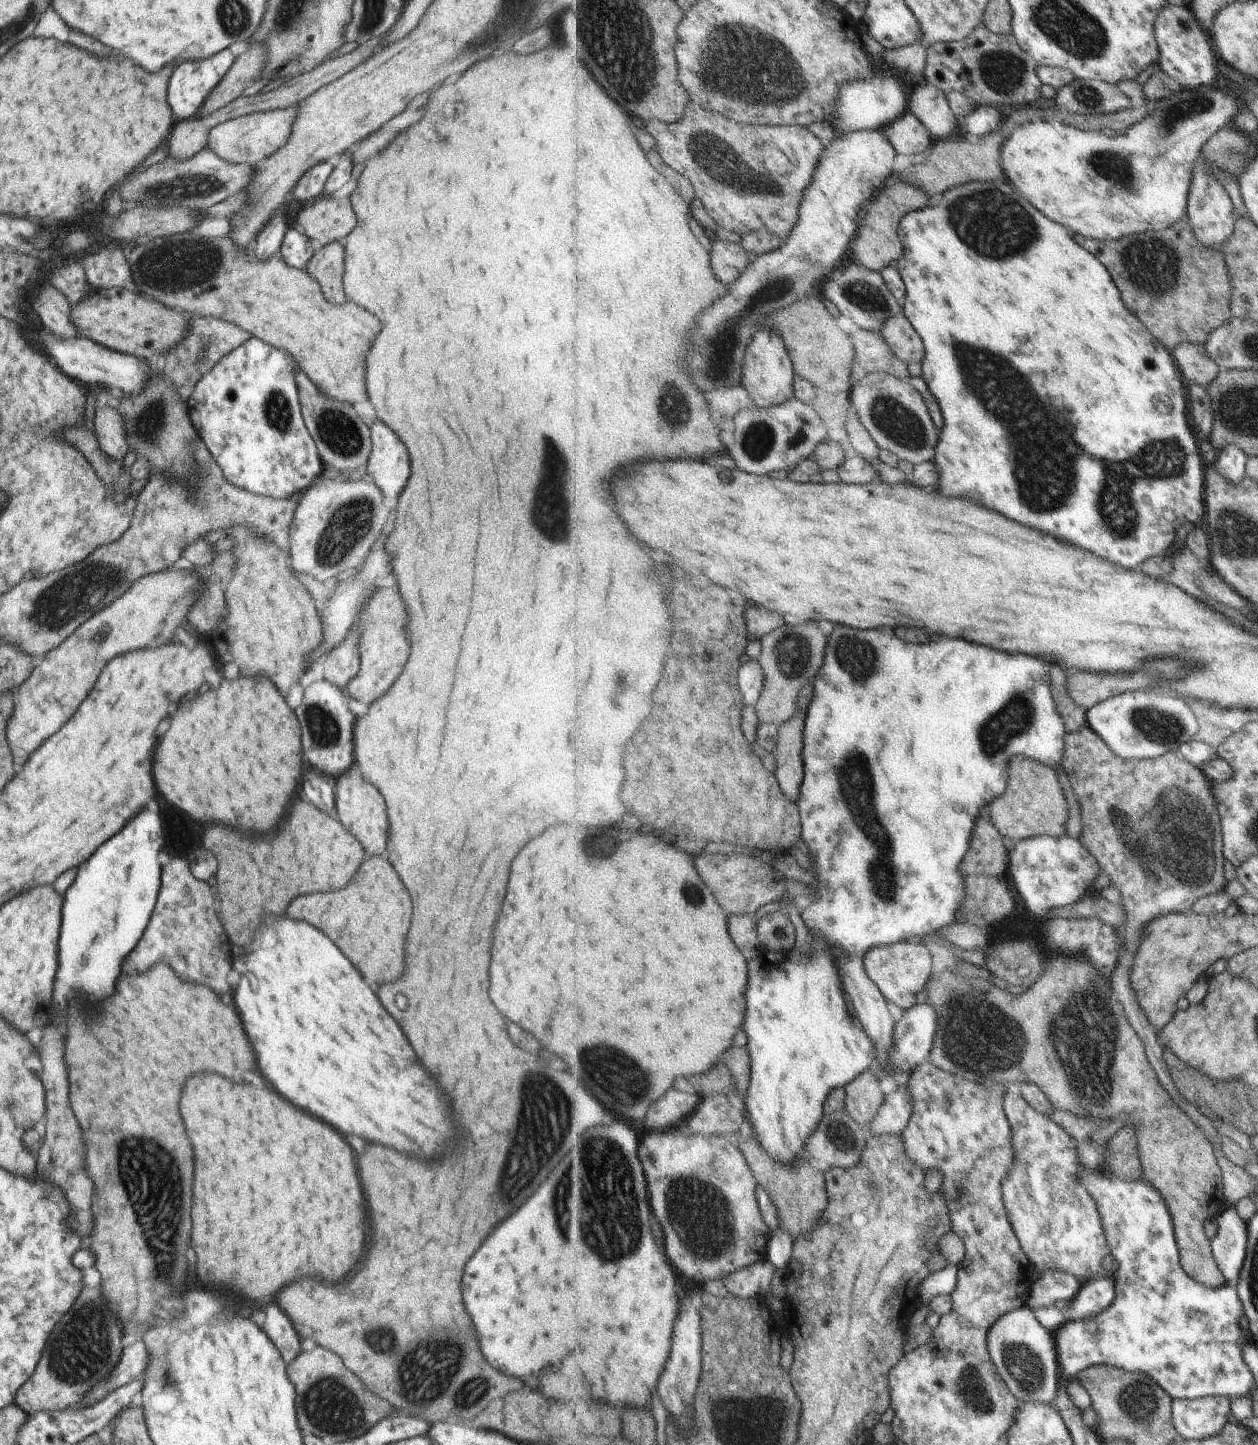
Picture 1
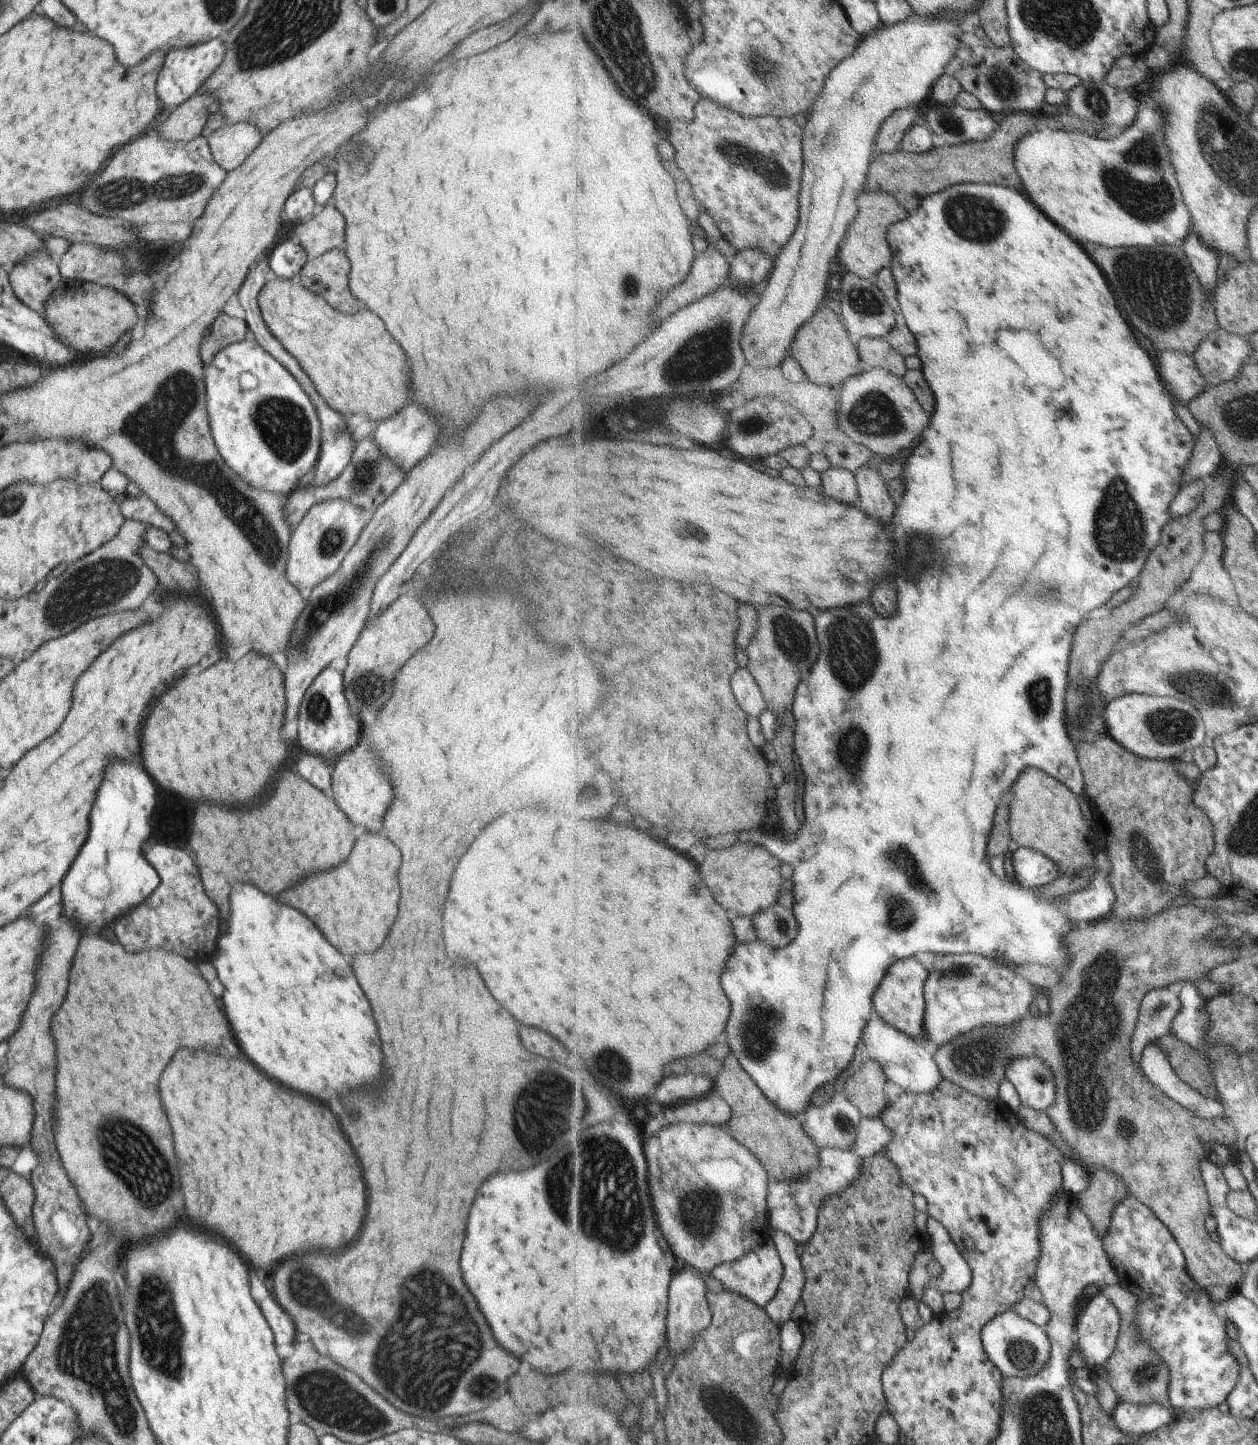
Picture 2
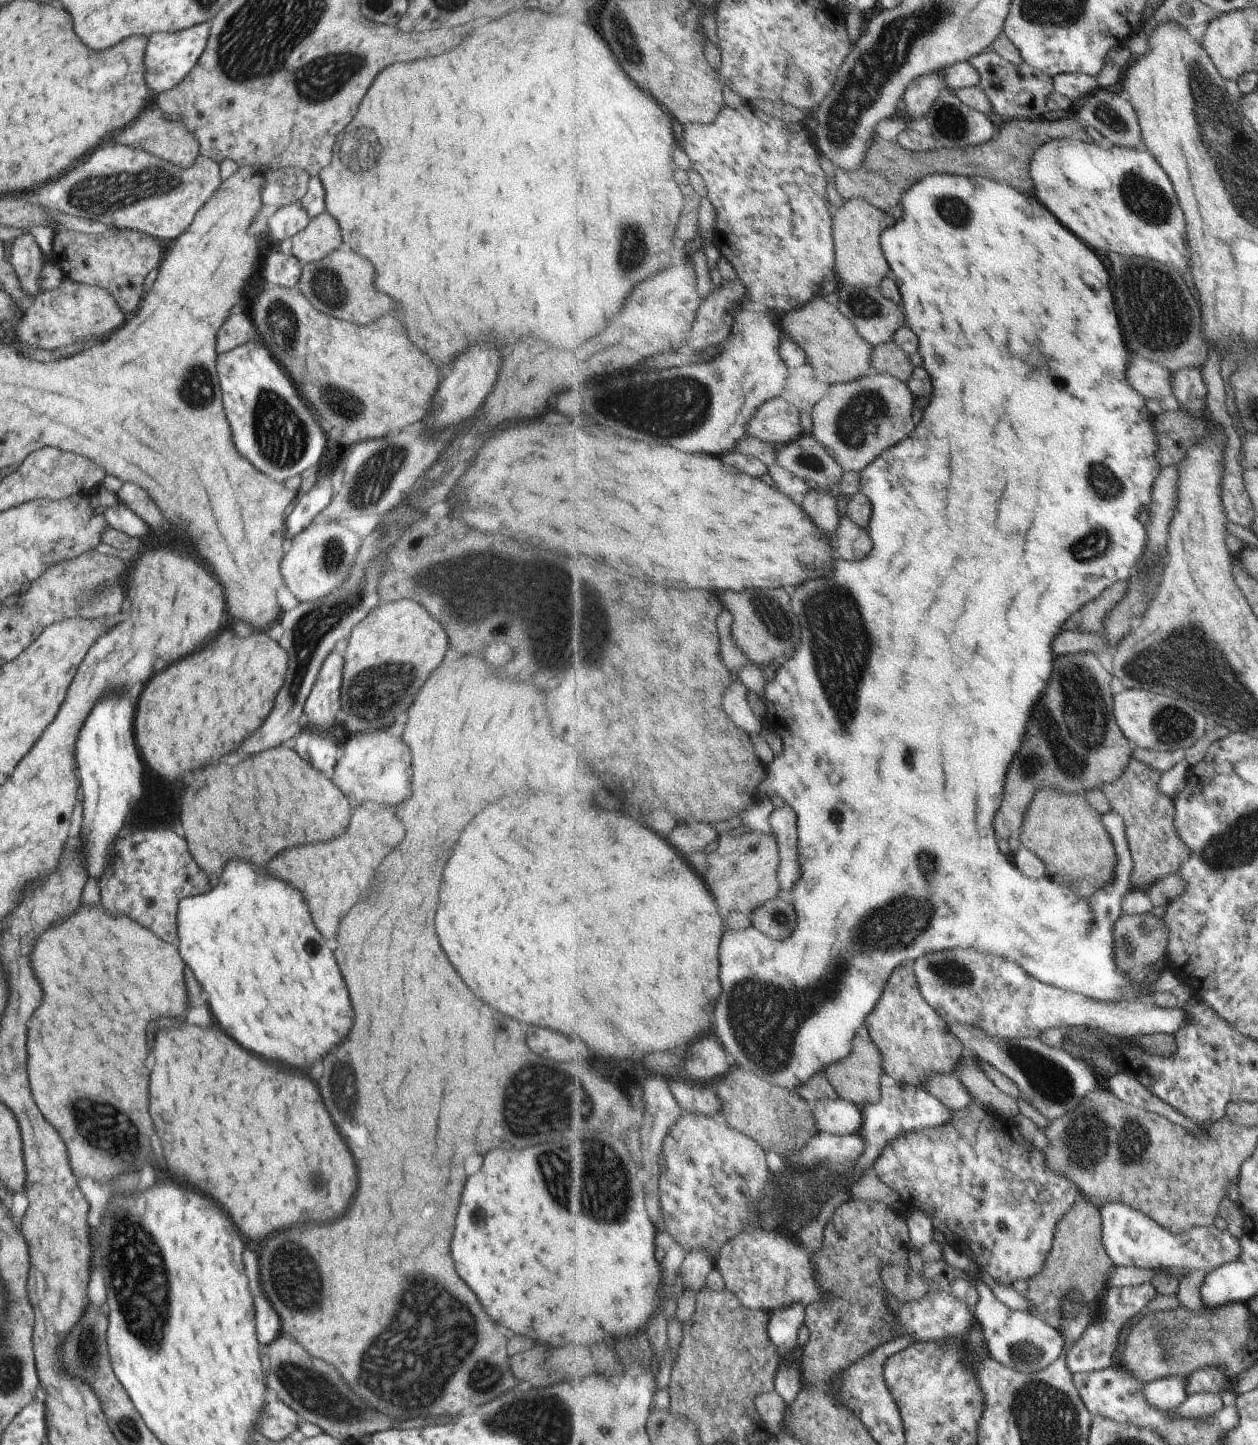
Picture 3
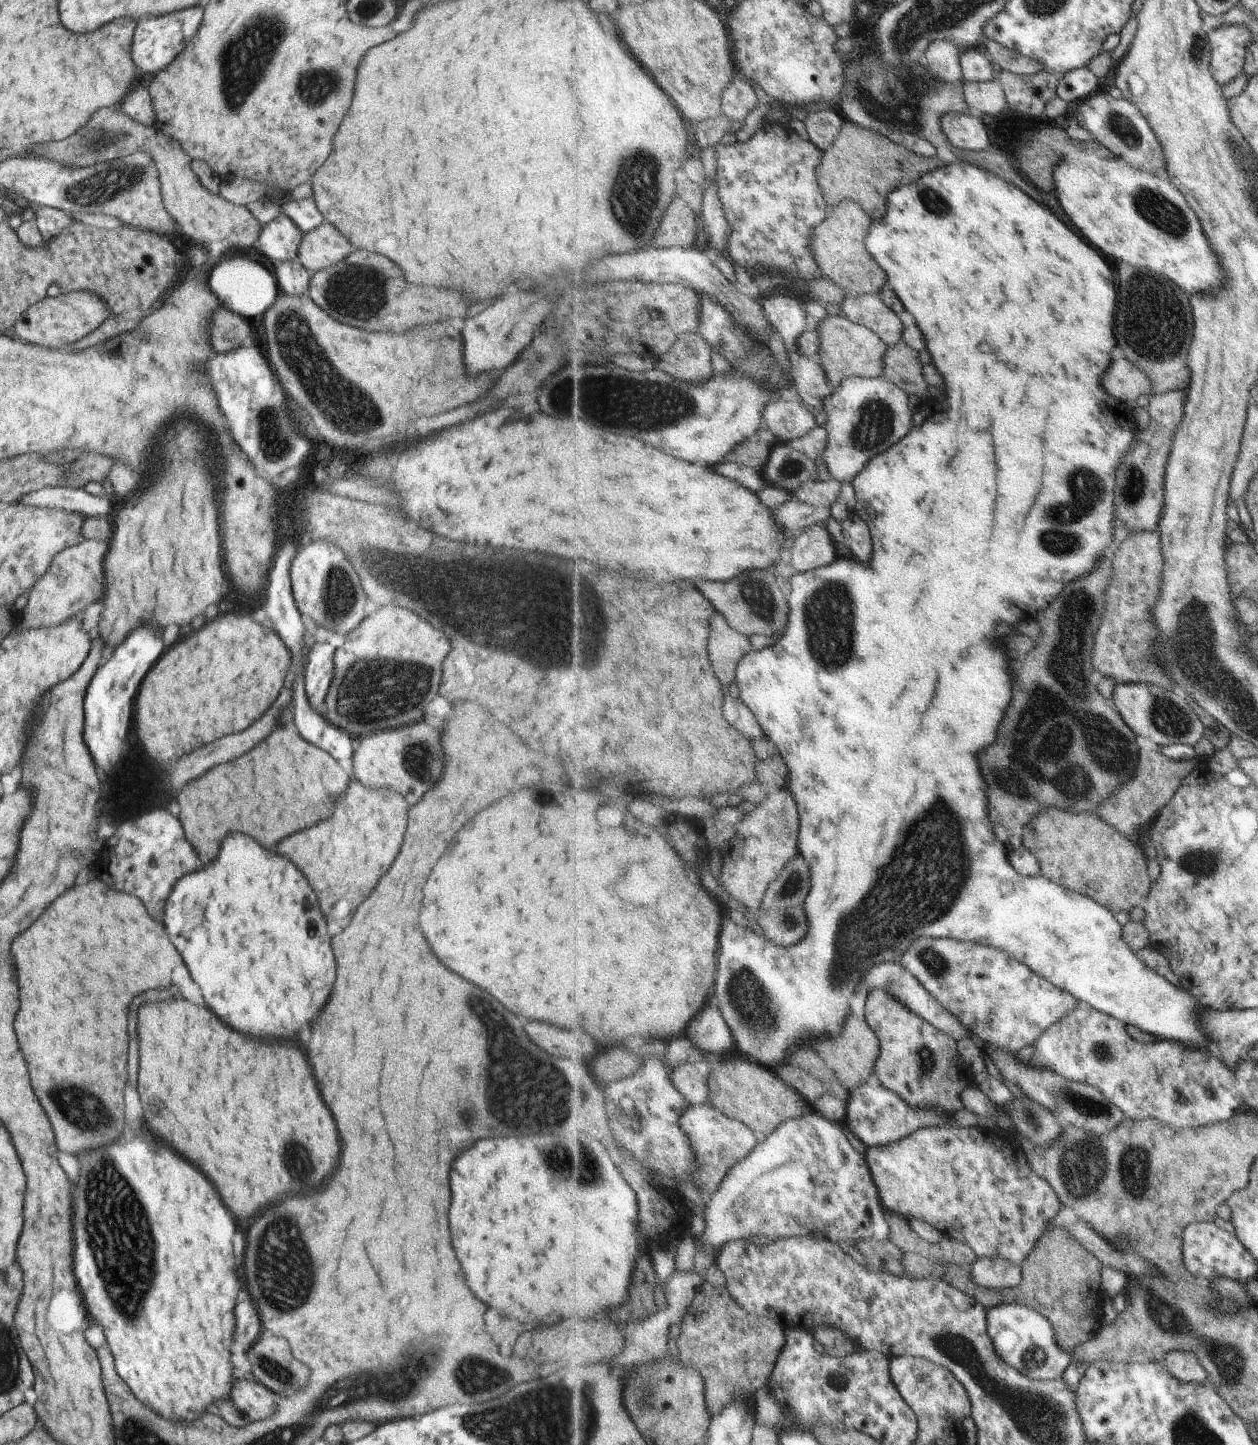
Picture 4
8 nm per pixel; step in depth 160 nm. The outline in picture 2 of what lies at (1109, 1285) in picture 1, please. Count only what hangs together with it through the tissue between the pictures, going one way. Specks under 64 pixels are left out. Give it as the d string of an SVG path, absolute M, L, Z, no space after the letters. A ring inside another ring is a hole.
M1103 1291L1093 1298L1085 1300L1078 1314L1078 1333L1081 1354L1086 1360L1086 1367L1092 1372L1098 1372L1115 1350L1122 1327L1121 1313L1114 1302L1108 1299Z

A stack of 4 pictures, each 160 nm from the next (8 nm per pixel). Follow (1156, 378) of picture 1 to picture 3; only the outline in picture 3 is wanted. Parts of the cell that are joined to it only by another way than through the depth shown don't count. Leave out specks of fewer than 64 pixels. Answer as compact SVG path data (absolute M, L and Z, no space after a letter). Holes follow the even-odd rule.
M935 173L920 180L907 190L901 203L904 210L904 214L901 216L903 220L899 220L897 226L888 228L882 234L882 247L886 253L887 260L891 260L891 270L895 272L899 290L901 290L901 294L903 294L903 304L905 304L905 312L907 312L909 324L911 324L911 328L915 330L915 334L917 334L919 340L921 340L918 354L923 356L925 368L927 368L927 372L929 372L931 378L933 378L935 394L933 394L931 406L925 408L923 411L920 423L915 428L915 436L909 436L907 440L903 440L903 444L895 445L883 452L873 464L870 464L869 467L860 471L862 480L859 484L859 491L863 491L872 502L873 518L871 518L871 536L873 536L875 548L873 548L871 556L865 558L863 562L845 562L845 560L839 560L839 562L835 564L833 576L829 576L829 578L825 578L825 580L813 580L811 584L803 584L803 588L797 588L797 592L795 592L795 596L793 596L793 608L799 615L802 624L803 642L800 648L796 650L796 653L785 662L785 665L779 666L779 670L775 672L772 682L766 682L765 696L762 700L767 708L767 715L772 717L772 720L785 730L785 734L782 733L784 751L783 754L776 757L775 760L768 762L768 777L760 785L760 792L758 795L760 798L763 798L763 800L771 795L777 795L781 797L785 803L789 803L798 814L798 863L801 867L801 876L797 879L789 896L789 899L796 908L798 916L797 928L788 939L782 941L773 940L771 936L764 935L763 932L753 926L745 931L728 930L721 946L721 956L723 956L722 986L724 991L714 1014L715 1034L717 1034L718 1038L724 1044L734 1065L755 1072L755 1074L770 1080L771 1084L787 1087L794 1091L797 1090L798 1086L801 1086L801 1084L810 1085L811 1078L813 1078L817 1072L823 1071L827 1066L831 1066L831 1064L837 1064L837 1062L845 1060L845 1058L851 1054L851 1050L853 1050L853 1038L857 1036L857 1031L863 1029L867 1017L875 1010L879 999L882 998L883 991L886 990L891 975L894 974L897 968L902 966L901 964L905 964L905 962L909 962L909 960L916 961L918 958L929 955L932 952L956 948L975 948L975 950L979 952L983 950L983 952L987 952L987 954L1003 956L1004 959L1020 964L1028 973L1031 973L1035 978L1042 980L1044 983L1104 1001L1129 1002L1131 999L1152 1000L1155 993L1162 992L1173 993L1181 1000L1188 999L1191 996L1189 986L1185 986L1183 982L1175 978L1171 970L1168 969L1160 974L1159 978L1152 984L1151 992L1145 994L1144 997L1139 997L1137 988L1140 983L1136 985L1127 984L1127 975L1132 972L1125 970L1122 966L1117 966L1121 963L1115 964L1115 958L1113 958L1114 926L1124 913L1123 901L1125 895L1131 888L1130 878L1134 870L1134 859L1126 835L1126 822L1123 816L1118 812L1111 811L1104 820L1103 826L1107 829L1108 834L1111 835L1118 861L1112 879L1108 883L1105 883L1089 898L1080 897L1070 885L1061 884L1061 882L1055 881L1054 878L1051 878L1049 875L1047 878L1031 880L1031 878L1027 878L1026 874L1021 874L1018 867L1015 866L1015 863L1009 862L1003 852L1001 852L998 845L999 838L996 835L994 827L995 810L999 812L999 808L1002 807L1003 790L1005 790L1009 766L1011 766L1015 754L1019 752L1021 744L1025 742L1027 726L1029 726L1029 722L1031 722L1031 718L1033 718L1033 710L1039 706L1039 700L1045 696L1045 692L1048 692L1048 687L1050 686L1049 680L1051 680L1051 674L1053 674L1053 664L1055 664L1056 656L1051 648L1053 648L1053 642L1057 640L1057 634L1063 630L1065 622L1067 622L1073 614L1078 614L1083 607L1089 603L1093 603L1094 600L1097 600L1101 595L1107 592L1107 590L1115 586L1115 584L1124 580L1129 580L1131 574L1133 574L1133 570L1137 568L1139 562L1142 562L1144 553L1148 550L1148 539L1150 536L1148 535L1147 526L1143 526L1143 524L1139 522L1139 512L1150 510L1150 504L1154 502L1154 488L1158 480L1158 472L1162 467L1158 459L1160 436L1158 435L1158 430L1153 420L1153 416L1157 415L1154 415L1153 412L1149 410L1149 406L1147 406L1148 398L1143 396L1143 393L1140 393L1136 388L1133 388L1133 386L1129 384L1129 380L1127 380L1129 350L1127 350L1125 336L1123 336L1123 328L1121 328L1121 322L1119 322L1119 316L1117 316L1113 292L1111 292L1111 288L1107 286L1107 284L1111 282L1111 274L1107 272L1105 264L1097 258L1097 254L1095 254L1091 248L1087 248L1087 244L1083 244L1073 232L1069 232L1059 220L1055 220L1055 216L1053 216L1043 204L1039 204L1035 198L1029 198L1029 196L1025 196L1025 194L1021 194L1021 192L1013 190L1011 186L1001 184L1001 182L997 182L997 180L979 178L978 176L940 175ZM1029 350L1033 352L1033 354L1031 354L1031 358L1035 360L1033 364L1031 364L1031 360L1027 358L1027 356L1029 356ZM983 424L985 424L985 426L983 426ZM921 430L923 430L923 434L921 434ZM933 442L935 442L935 444L941 444L941 450L939 450L939 448L937 448L937 450L931 448ZM943 448L945 448L945 450L943 450ZM933 450L935 450L935 452L933 452ZM901 498L903 498L903 500L901 500ZM969 540L971 540L971 542L969 542ZM907 594L909 594L909 596L907 596ZM923 602L925 602L925 604L923 604ZM827 610L829 610L829 612L827 612ZM831 612L833 612L833 614L831 614ZM859 614L861 614L863 626L859 626ZM847 620L849 620L849 630L847 630ZM931 636L933 636L933 638L931 638ZM861 642L863 642L863 644L861 644ZM975 654L977 654L977 656L975 656ZM877 678L879 678L879 680L877 680ZM861 680L863 680L863 688L861 688ZM849 712L851 712L851 714L849 714ZM933 874L935 874L935 882L929 880ZM941 886L943 886L943 888L941 888ZM793 996L795 996L799 1002L793 1002L793 1012L791 1012L791 998L793 998ZM815 1006L817 1006L817 1008L815 1008ZM797 1012L799 1012L802 1017L801 1026L799 1026L799 1022L797 1022Z

